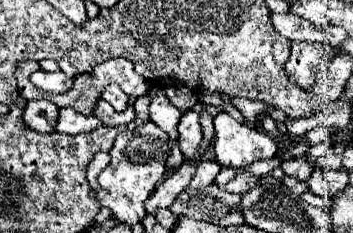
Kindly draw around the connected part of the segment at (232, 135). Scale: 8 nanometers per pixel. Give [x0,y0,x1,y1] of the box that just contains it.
[214,112,276,168]

